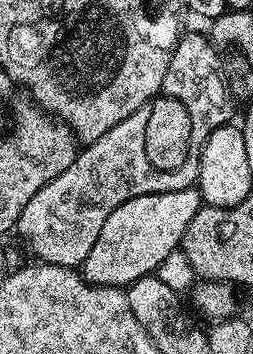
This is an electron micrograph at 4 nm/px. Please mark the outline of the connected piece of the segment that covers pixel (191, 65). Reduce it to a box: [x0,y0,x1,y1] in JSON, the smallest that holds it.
[16,32,236,269]

